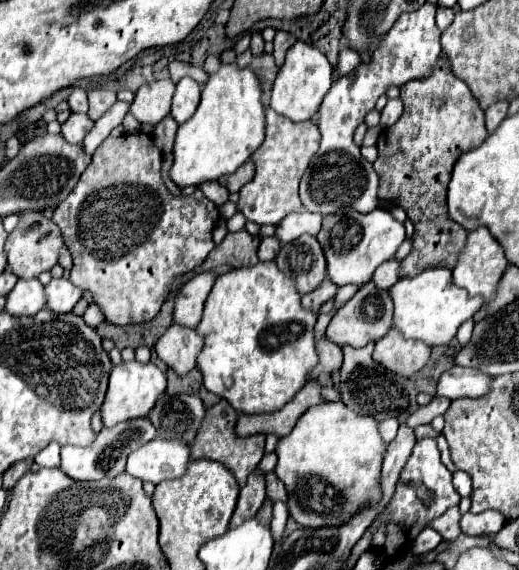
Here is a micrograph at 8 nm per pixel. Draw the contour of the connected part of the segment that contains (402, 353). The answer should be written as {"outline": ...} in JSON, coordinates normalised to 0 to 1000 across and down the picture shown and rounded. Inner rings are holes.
{"outline":[[[757,572],[734,596],[723,600],[719,628],[734,635],[761,656],[776,656],[784,663],[800,660],[827,632],[830,607],[811,596],[784,596]]]}

